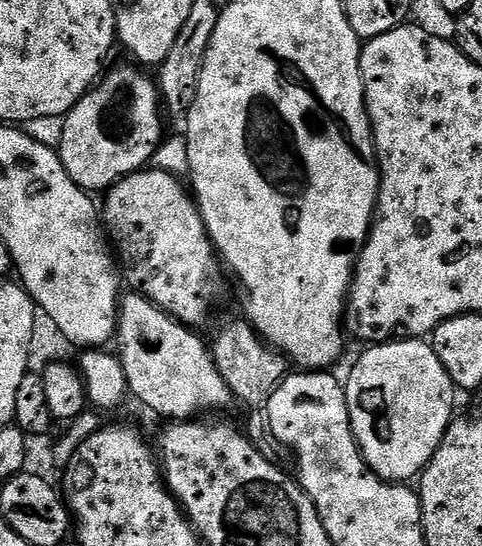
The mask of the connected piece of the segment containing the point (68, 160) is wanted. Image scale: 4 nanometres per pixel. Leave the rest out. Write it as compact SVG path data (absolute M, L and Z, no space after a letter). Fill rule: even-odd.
M133 68L109 70L61 122L62 142L56 148L80 189L105 191L128 174L139 172L151 164L150 156L162 141L163 110L155 78Z

